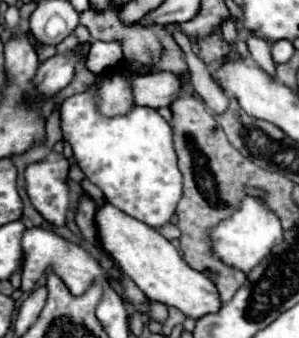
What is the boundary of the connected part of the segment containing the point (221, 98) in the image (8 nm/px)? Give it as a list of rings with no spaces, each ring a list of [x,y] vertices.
[[[174,33],[176,43],[184,49],[186,57],[188,57],[188,67],[190,67],[190,77],[192,77],[192,87],[194,91],[200,95],[200,99],[206,103],[206,107],[214,113],[214,115],[222,115],[228,109],[230,99],[226,97],[226,93],[216,85],[216,81],[212,81],[210,71],[206,69],[206,65],[194,55],[192,51],[192,43],[188,41],[188,37],[184,37],[184,33]]]

